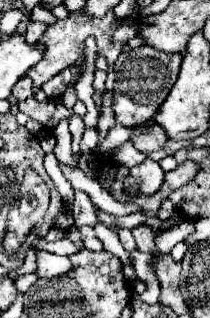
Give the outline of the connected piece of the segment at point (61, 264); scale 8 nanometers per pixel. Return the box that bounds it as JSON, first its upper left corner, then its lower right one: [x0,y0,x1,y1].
[36,252,72,278]

